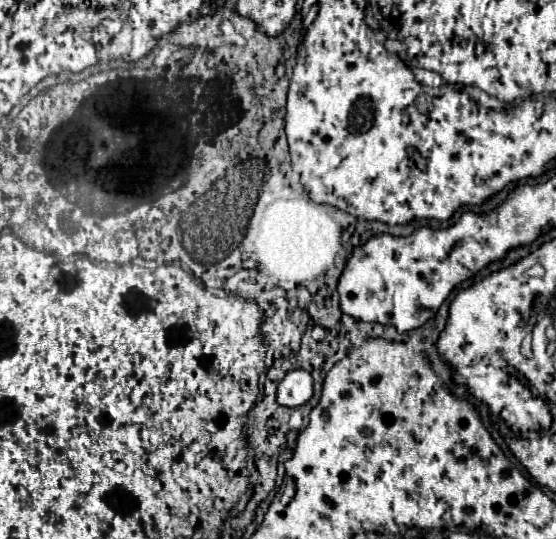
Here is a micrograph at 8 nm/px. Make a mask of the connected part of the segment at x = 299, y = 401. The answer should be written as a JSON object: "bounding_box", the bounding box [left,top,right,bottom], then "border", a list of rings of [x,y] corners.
{"bounding_box":[278,370,312,408],"border":[[[290,370],[278,384],[278,404],[296,408],[312,398],[312,376],[306,370]]]}

